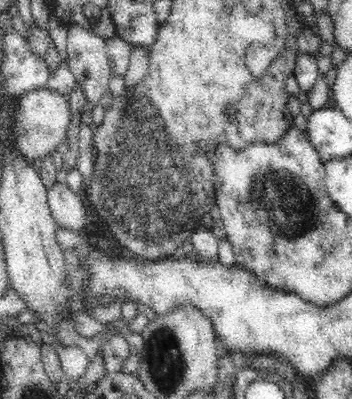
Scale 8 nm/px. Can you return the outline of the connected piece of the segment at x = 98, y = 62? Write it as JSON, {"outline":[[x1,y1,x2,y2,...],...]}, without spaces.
{"outline":[[71,29,68,33,69,68,76,78,78,86,85,91,88,102,94,105,97,105,101,96,109,91,109,81,111,80,111,76,114,75,111,71,111,64,109,64,105,47,106,41,97,36,91,29,86,31]]}

